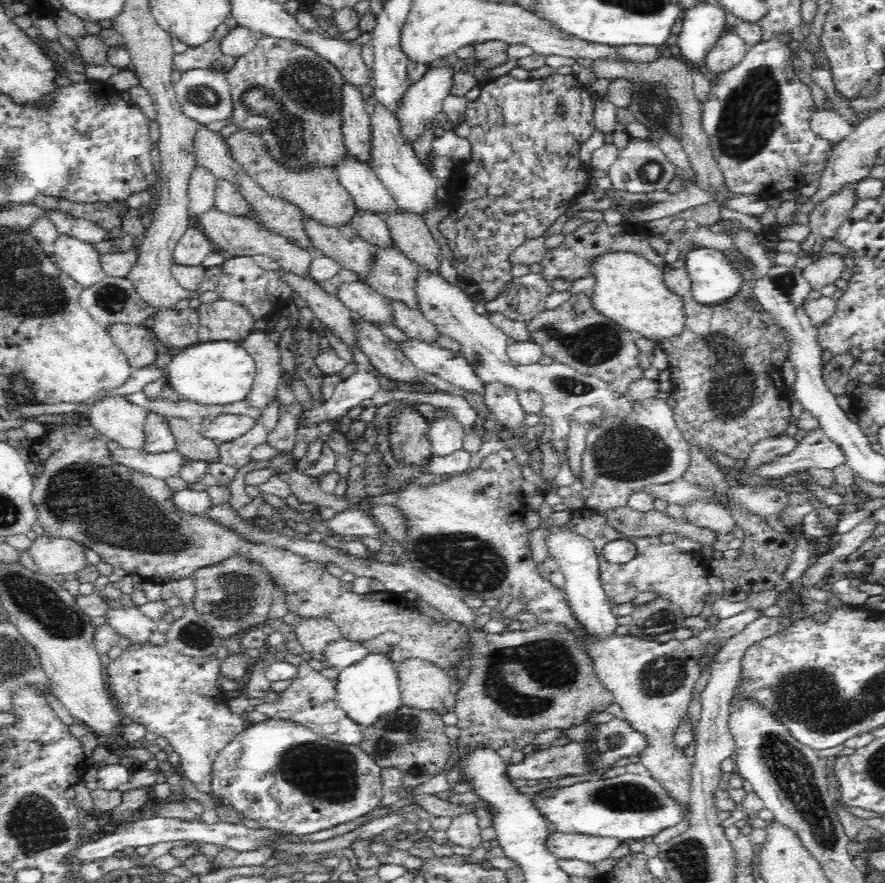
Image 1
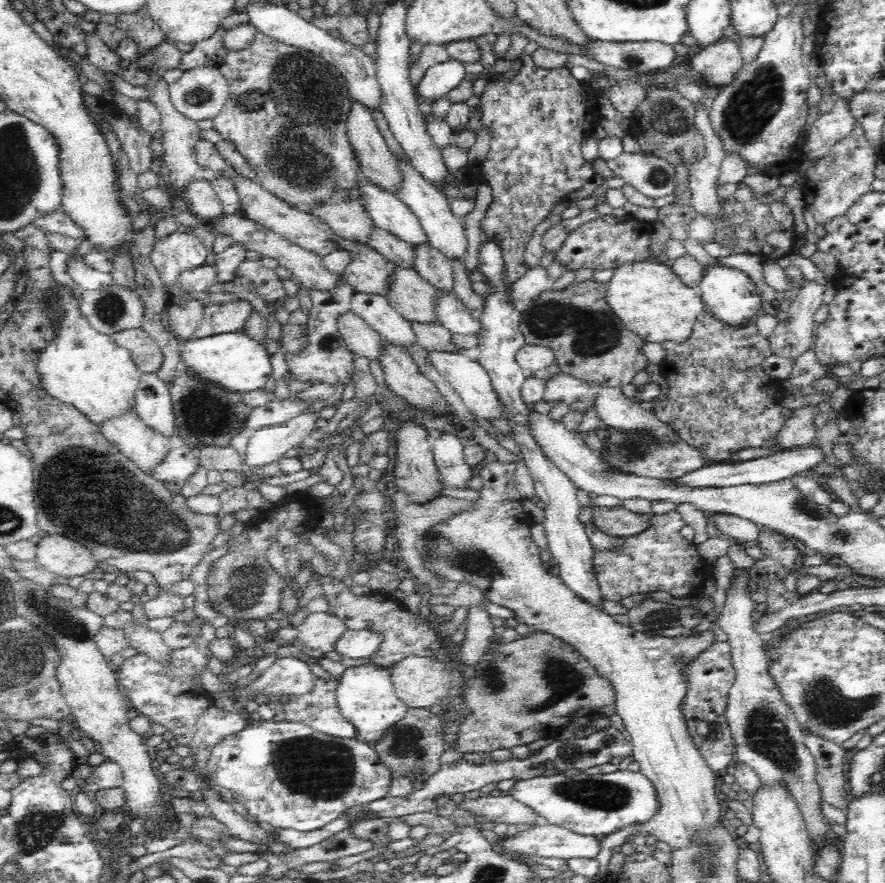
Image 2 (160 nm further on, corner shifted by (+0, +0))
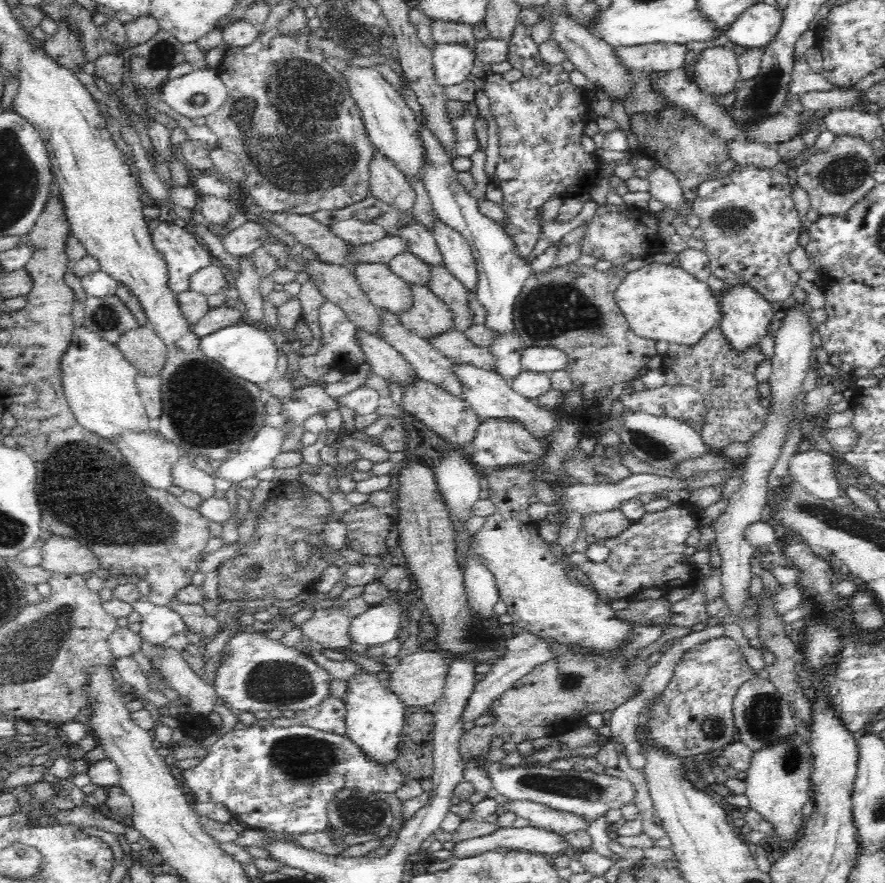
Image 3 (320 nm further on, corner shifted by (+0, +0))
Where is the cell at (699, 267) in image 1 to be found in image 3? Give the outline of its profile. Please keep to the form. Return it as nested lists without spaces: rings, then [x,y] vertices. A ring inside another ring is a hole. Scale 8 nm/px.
[[[738,281],[733,285],[726,285],[724,290],[716,292],[717,304],[720,308],[720,322],[718,327],[723,331],[734,349],[741,351],[754,343],[758,343],[767,336],[775,325],[773,308],[752,285]]]

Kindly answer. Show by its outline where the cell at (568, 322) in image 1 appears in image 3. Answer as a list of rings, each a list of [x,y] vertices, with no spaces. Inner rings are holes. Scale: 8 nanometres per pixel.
[[[574,263],[562,267],[554,265],[551,270],[542,274],[530,274],[514,304],[515,326],[524,346],[556,347],[565,352],[566,370],[575,388],[583,394],[584,404],[587,404],[589,408],[592,408],[592,404],[598,404],[598,399],[594,394],[640,377],[640,372],[657,354],[656,341],[636,336],[628,327],[628,322],[613,299],[614,292],[625,274],[621,266],[601,272],[594,267]]]

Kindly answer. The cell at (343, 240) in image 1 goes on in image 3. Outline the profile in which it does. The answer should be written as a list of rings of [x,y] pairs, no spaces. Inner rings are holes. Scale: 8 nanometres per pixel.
[[[362,262],[352,269],[357,287],[364,292],[369,301],[378,308],[386,308],[395,314],[408,310],[412,291],[409,284],[382,262]]]

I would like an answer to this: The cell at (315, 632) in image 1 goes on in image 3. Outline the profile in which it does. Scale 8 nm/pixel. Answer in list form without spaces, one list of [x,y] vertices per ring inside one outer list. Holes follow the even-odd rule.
[[[329,607],[325,609],[316,609],[313,616],[303,622],[299,627],[306,640],[316,642],[323,648],[330,648],[330,650],[337,651],[338,648],[350,648],[350,625],[351,617],[346,616],[340,608]]]

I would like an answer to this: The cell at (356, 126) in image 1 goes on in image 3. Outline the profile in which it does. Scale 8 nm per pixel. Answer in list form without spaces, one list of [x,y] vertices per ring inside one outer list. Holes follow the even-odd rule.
[[[374,148],[369,160],[370,194],[400,212],[410,212],[414,207],[416,194],[406,179],[405,173],[396,163],[386,157],[380,149]]]

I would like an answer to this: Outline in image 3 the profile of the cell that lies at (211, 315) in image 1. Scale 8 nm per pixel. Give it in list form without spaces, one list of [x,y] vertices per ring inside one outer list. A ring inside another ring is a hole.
[[[221,305],[218,307],[210,307],[204,317],[192,328],[192,333],[198,339],[204,336],[212,335],[214,332],[219,332],[224,328],[231,328],[239,324],[242,319],[242,307],[228,308]]]

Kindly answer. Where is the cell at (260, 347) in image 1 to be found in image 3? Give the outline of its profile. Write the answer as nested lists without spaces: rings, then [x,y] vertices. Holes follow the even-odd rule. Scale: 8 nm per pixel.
[[[250,256],[240,259],[240,273],[235,277],[235,287],[240,295],[242,310],[246,312],[241,319],[244,323],[264,321],[264,302],[258,286],[260,279],[261,276],[252,269]]]

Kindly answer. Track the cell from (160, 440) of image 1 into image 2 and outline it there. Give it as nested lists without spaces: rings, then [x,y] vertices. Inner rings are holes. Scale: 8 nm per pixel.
[[[141,373],[135,392],[135,411],[154,432],[172,438],[176,434],[169,385],[156,373]]]

